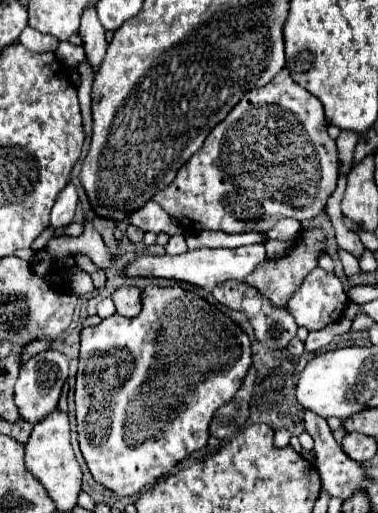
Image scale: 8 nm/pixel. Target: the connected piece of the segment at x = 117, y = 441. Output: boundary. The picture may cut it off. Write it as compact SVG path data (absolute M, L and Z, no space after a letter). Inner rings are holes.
M149 285L143 291L141 297L143 309L141 313L133 319L127 319L119 313L103 319L99 325L95 327L87 327L81 329L81 355L79 355L79 371L77 371L77 385L75 385L75 405L77 405L77 433L79 433L79 447L83 451L85 463L93 475L93 479L97 483L101 483L103 487L107 487L109 491L113 491L115 495L135 495L141 493L147 485L153 485L159 477L163 477L165 473L171 471L171 467L175 467L181 459L185 459L187 455L203 449L211 437L209 433L209 423L213 413L225 405L231 403L235 393L239 391L243 377L247 373L247 369L251 367L251 341L247 337L247 333L233 321L229 319L225 313L221 313L217 307L213 307L207 299L199 297L195 291L191 289L183 289L183 287L157 287L157 285ZM201 373L211 373L209 377L205 377L201 381Z

